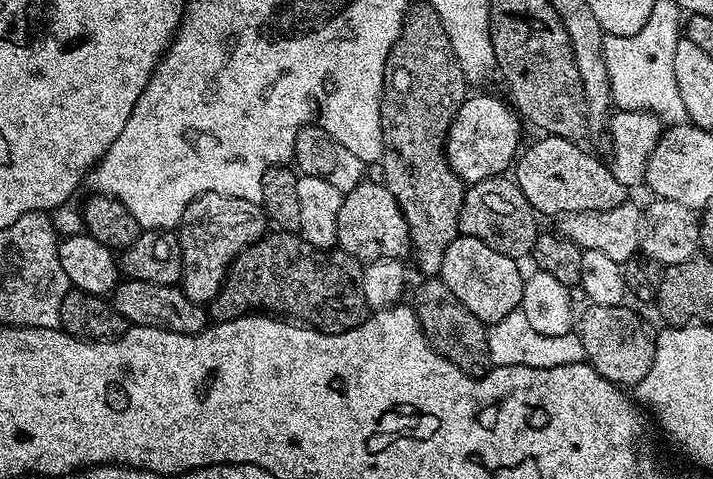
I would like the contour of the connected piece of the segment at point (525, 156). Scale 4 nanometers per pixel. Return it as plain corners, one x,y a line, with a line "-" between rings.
547,134
539,138
541,140
534,141
529,148
527,145
519,153
514,164
514,179
541,217
559,218
565,212
610,210
629,199
629,189
623,188
618,178
614,178
611,167
580,148
584,146
577,141

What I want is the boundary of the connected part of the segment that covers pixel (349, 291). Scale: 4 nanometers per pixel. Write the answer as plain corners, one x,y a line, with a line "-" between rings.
272,230
232,259
218,294
212,299
210,316
219,322
245,314
283,314
319,332
345,332
357,328
370,312
362,294
363,273
364,264
350,254
316,248
294,232

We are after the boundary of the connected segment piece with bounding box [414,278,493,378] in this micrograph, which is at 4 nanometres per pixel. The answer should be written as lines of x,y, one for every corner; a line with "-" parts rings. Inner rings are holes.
424,278
421,281
416,288
414,307
428,345
466,375
477,378
483,376
493,367
488,345
488,328
481,320
474,318
474,314
470,314
470,310
466,310
466,306
462,306
458,298
454,298
450,286
446,286
443,280

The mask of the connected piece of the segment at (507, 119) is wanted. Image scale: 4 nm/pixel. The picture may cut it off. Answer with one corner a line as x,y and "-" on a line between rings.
469,95
450,126
444,153
448,155
454,174
458,174
465,185
477,184
491,176
505,175
521,151
522,120
514,111
513,105
507,99
504,100
499,100
496,96

